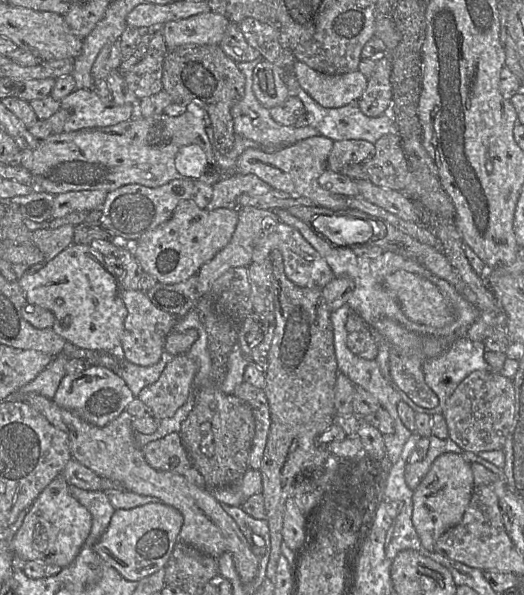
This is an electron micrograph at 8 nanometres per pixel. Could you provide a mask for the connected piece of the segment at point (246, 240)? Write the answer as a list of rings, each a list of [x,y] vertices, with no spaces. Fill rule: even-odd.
[[[253,206],[238,209],[238,224],[230,242],[197,273],[200,297],[209,295],[213,283],[228,270],[248,267],[252,263],[253,249],[258,238],[267,228],[280,222],[272,210]]]

